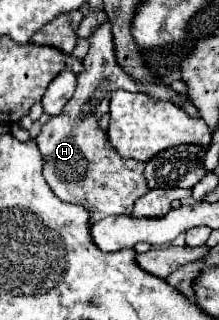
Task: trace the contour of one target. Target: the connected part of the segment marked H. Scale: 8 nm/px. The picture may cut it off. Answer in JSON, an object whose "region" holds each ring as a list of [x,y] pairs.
{"region":[[[103,20],[89,36],[89,52],[83,58],[85,70],[77,76],[77,90],[65,104],[59,116],[43,124],[37,144],[43,154],[43,176],[51,190],[65,202],[79,204],[91,212],[91,220],[103,220],[111,214],[131,214],[133,202],[143,196],[147,180],[143,176],[143,162],[121,158],[107,140],[107,134],[97,128],[97,118],[109,112],[109,100],[115,90],[127,86],[131,92],[145,92],[152,98],[168,100],[181,106],[182,97],[170,86],[135,84],[127,72],[115,62],[113,34],[109,20]]]}

